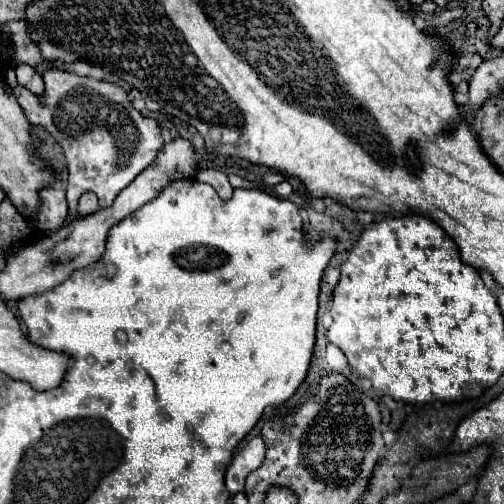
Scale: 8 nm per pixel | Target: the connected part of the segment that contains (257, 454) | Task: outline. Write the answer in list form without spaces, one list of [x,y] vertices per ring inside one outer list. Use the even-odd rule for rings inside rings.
[[[261,435],[247,441],[241,449],[235,451],[233,461],[225,475],[225,485],[229,493],[241,493],[245,489],[245,479],[249,473],[253,473],[261,463],[265,461],[265,441]]]

